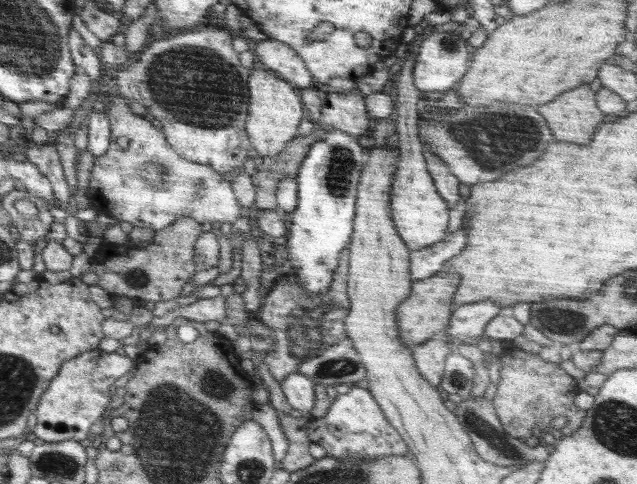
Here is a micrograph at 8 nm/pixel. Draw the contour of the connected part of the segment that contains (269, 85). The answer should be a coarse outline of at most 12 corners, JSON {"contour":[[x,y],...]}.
{"contour":[[253,68],[248,139],[276,157],[309,119],[299,88]]}

